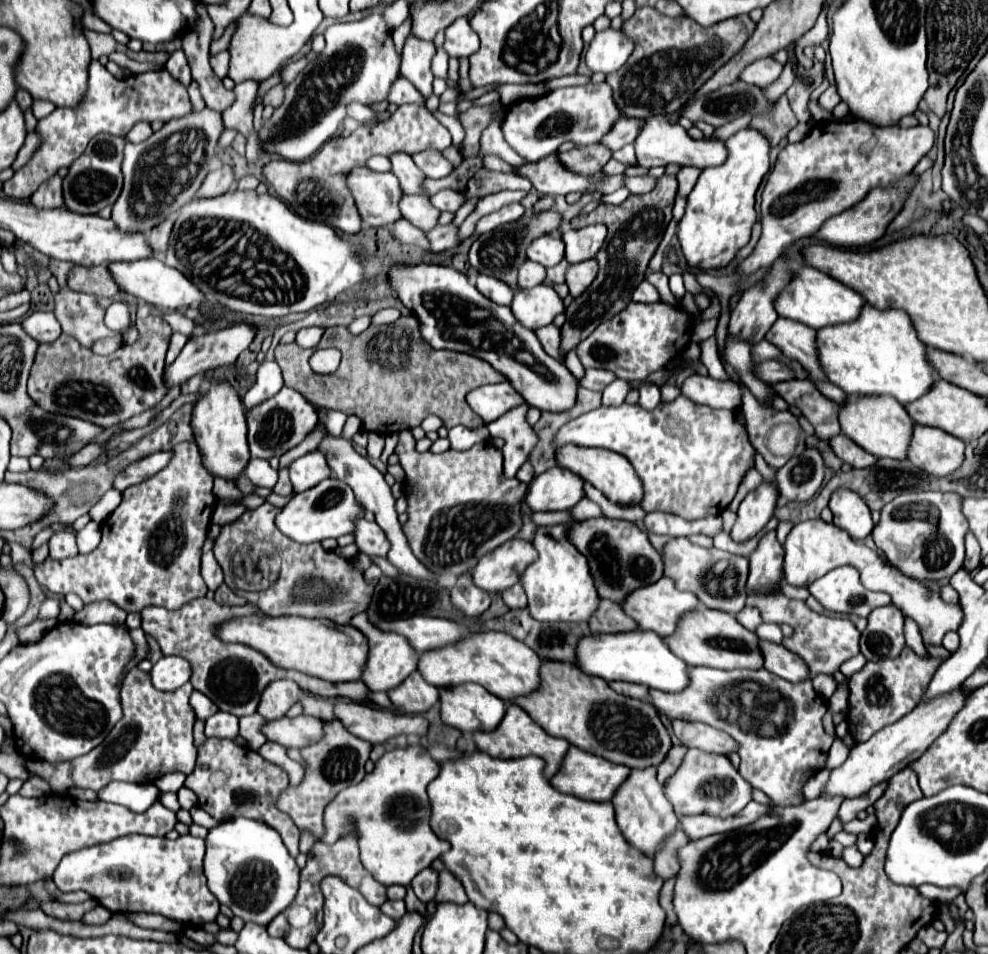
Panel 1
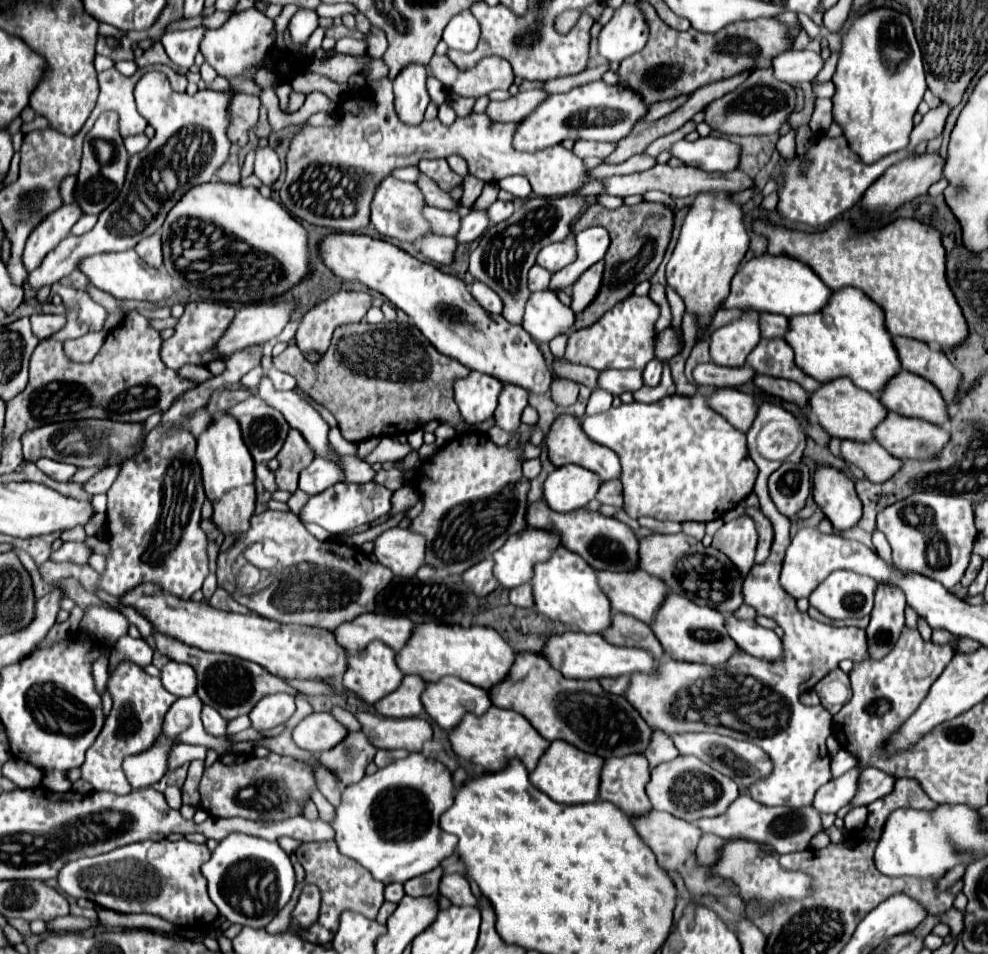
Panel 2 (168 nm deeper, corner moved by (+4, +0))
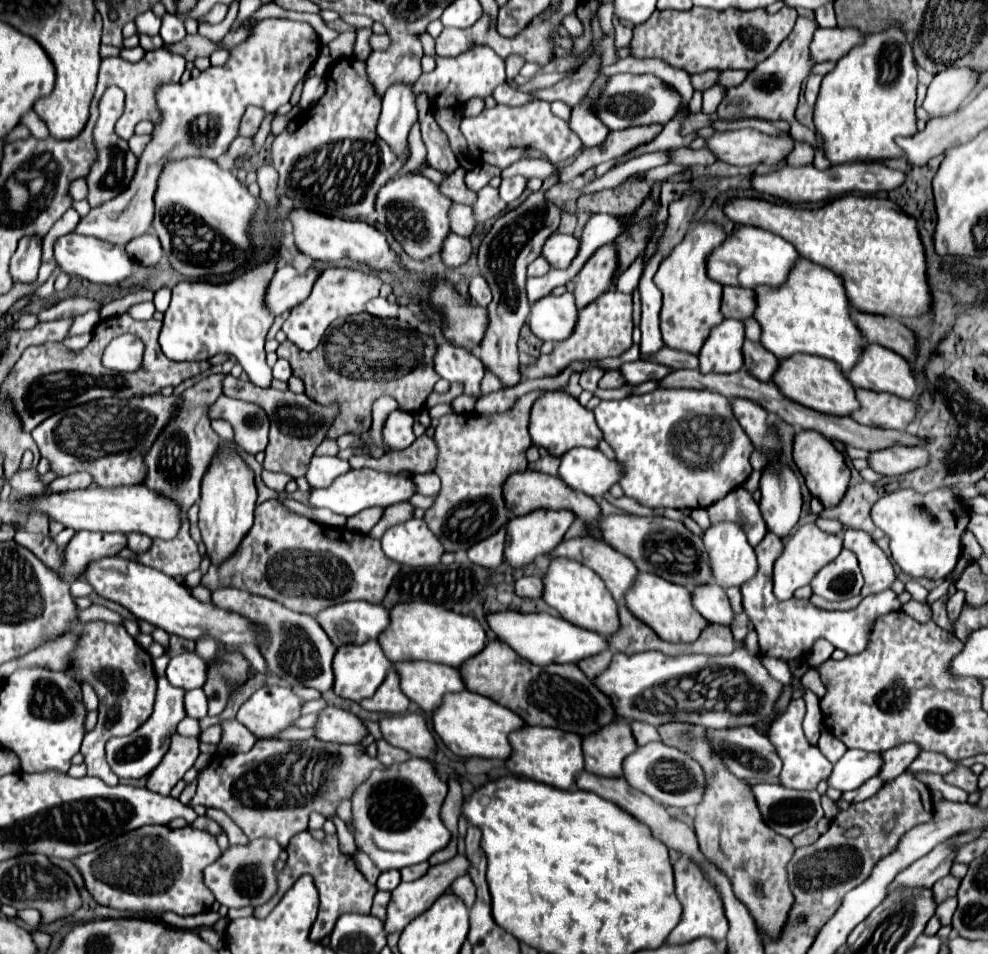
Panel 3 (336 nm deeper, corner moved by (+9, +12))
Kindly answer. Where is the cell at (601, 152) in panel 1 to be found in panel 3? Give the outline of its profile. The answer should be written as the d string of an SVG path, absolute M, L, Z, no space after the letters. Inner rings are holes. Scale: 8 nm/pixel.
M597 76L595 78L587 96L571 110L571 118L569 118L571 130L581 138L581 142L587 148L599 146L609 134L609 128L595 116L595 112L591 112L591 104L595 100L593 96L595 96L595 92L599 92L599 84L603 84L603 80L607 80L607 76Z

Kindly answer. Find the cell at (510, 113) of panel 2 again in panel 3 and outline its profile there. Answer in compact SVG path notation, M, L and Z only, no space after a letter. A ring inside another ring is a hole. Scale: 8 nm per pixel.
M593 54L579 70L577 74L573 74L571 78L565 78L561 82L557 82L555 86L551 88L545 88L541 92L537 92L535 96L539 100L547 100L547 102L555 102L555 100L561 100L565 104L569 104L571 108L575 104L579 104L579 100L587 94L591 82L597 78L599 74L599 68L601 68L601 58L599 54Z

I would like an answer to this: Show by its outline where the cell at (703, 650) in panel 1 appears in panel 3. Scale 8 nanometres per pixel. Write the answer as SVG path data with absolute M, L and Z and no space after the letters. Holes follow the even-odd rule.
M639 574L639 580L635 580L635 588L627 592L625 606L629 612L645 622L651 630L659 634L659 638L667 642L695 642L701 630L709 624L691 604L691 594L687 588L679 584L671 584L655 574Z

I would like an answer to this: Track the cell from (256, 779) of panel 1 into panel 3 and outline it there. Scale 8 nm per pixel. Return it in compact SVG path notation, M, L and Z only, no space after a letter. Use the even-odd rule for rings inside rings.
M317 738L303 742L257 740L247 754L215 756L211 764L199 772L197 794L187 806L195 808L201 804L219 808L249 840L271 836L281 848L287 848L295 834L307 830L311 812L319 812L327 820L337 816L341 800L351 798L351 792L355 792L375 768L385 766L377 758L367 756L365 748L359 744L331 744Z

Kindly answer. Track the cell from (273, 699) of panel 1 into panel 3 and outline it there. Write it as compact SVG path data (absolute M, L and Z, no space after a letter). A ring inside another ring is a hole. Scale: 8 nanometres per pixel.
M263 686L237 712L237 720L247 726L255 738L275 738L291 728L301 716L305 700L291 688Z

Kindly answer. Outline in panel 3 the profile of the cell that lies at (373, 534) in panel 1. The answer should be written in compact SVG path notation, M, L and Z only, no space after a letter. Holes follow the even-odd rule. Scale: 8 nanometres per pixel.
M409 520L397 526L391 526L383 538L383 552L401 564L407 566L435 566L441 562L443 546L439 538L427 528L423 520Z

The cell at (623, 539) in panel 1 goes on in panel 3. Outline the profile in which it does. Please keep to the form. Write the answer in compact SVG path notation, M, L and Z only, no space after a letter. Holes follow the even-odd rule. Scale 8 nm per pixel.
M523 470L523 472L517 472L513 476L509 476L503 484L503 500L507 504L507 510L513 514L513 516L525 516L533 510L539 510L539 508L547 508L547 510L573 510L579 518L583 518L589 528L591 528L591 534L601 538L599 530L597 530L597 522L601 518L601 512L599 512L599 506L595 504L595 500L583 492L575 492L573 488L567 488L567 484L563 484L563 480L559 480L557 476L549 476L549 474L543 474L543 472L535 472L535 470Z

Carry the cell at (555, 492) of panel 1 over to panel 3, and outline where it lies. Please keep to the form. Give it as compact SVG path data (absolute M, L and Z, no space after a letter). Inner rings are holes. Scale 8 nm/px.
M575 448L561 456L559 478L591 498L599 498L619 484L623 478L623 464L609 460L597 448Z

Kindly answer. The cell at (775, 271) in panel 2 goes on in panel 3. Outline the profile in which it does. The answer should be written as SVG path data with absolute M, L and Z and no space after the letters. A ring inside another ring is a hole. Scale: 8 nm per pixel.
M739 226L735 232L727 236L721 248L717 248L715 252L711 252L711 256L707 256L707 276L711 276L711 280L719 284L741 288L755 288L759 284L777 286L785 282L797 256L799 254L795 252L795 248L787 240L775 236L773 232L755 226Z

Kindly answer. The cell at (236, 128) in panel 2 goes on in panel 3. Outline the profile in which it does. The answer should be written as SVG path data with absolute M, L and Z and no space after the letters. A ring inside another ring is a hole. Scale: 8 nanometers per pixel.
M249 106L249 108L247 108L247 112L243 114L239 134L241 134L241 136L255 136L255 134L257 134L257 130L259 130L259 124L261 124L261 120L263 120L263 118L265 118L263 108Z

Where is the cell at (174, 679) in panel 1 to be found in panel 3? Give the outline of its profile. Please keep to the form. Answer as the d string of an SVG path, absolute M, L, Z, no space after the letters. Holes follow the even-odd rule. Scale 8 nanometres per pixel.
M195 652L171 656L171 662L167 666L167 678L173 686L179 686L183 690L201 688L207 680L207 664Z

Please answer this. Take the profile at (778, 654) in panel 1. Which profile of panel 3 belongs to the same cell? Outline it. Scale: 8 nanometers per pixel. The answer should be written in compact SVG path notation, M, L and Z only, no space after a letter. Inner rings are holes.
M715 582L701 584L701 588L691 590L691 602L695 604L697 612L707 620L715 624L729 626L733 620L733 610L729 606L729 598L723 588L719 588Z

